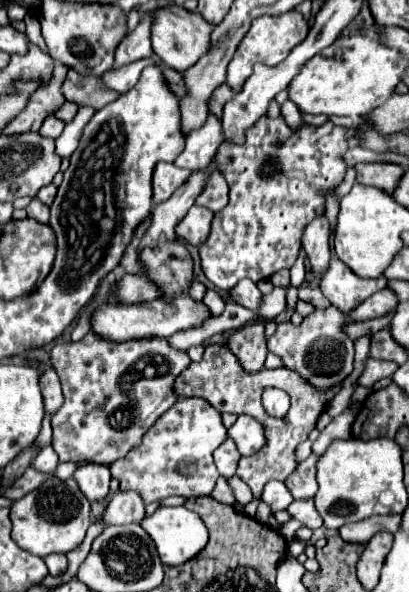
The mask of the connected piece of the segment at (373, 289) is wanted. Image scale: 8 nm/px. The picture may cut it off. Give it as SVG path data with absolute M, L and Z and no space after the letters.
M334 255L330 259L328 271L324 271L324 275L322 275L320 289L334 307L338 307L344 313L350 313L364 299L382 291L386 287L386 283L388 283L386 277L360 279L344 263L340 263L340 259L336 259L336 255Z

